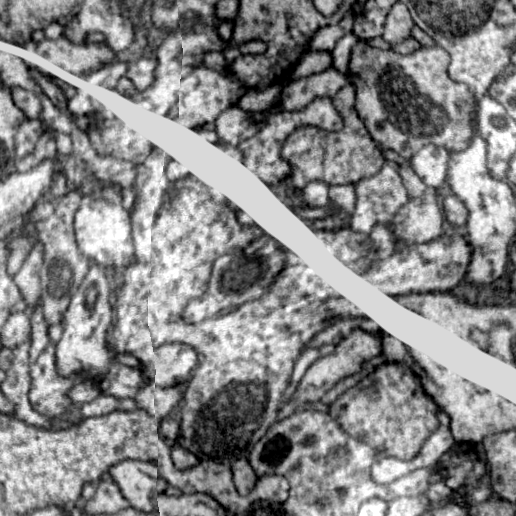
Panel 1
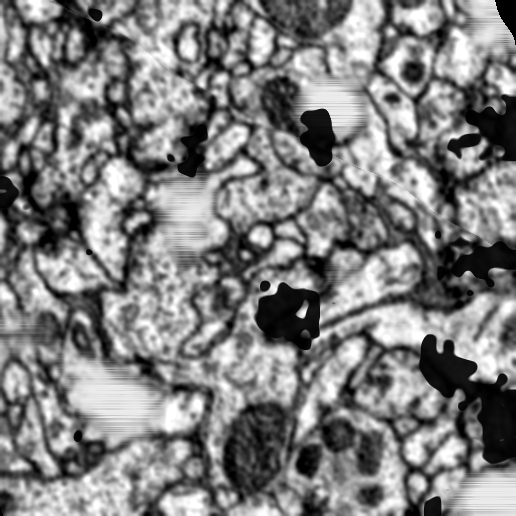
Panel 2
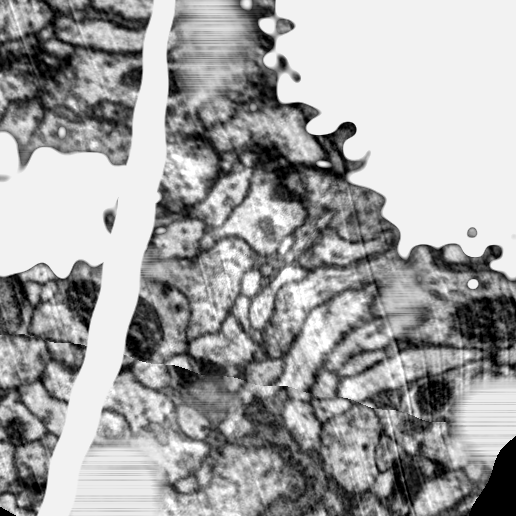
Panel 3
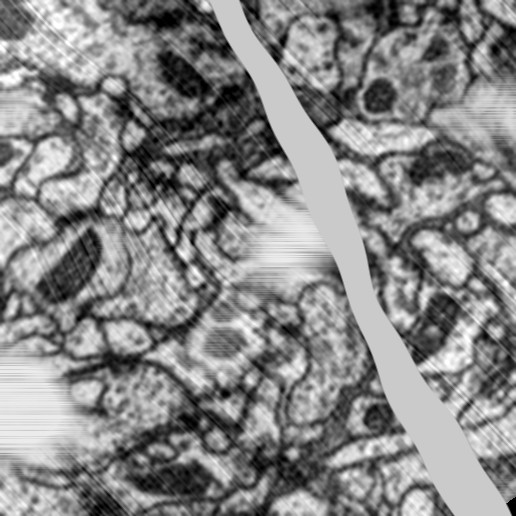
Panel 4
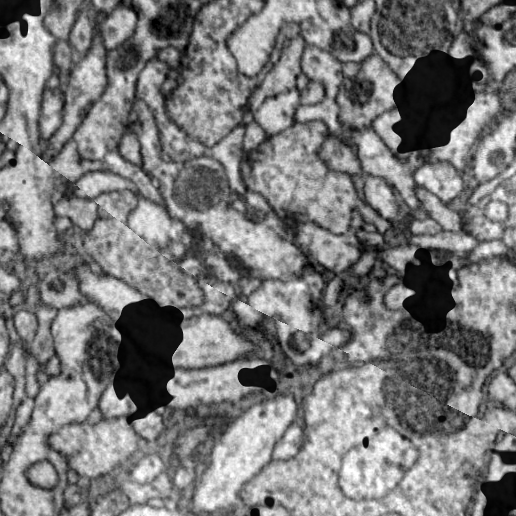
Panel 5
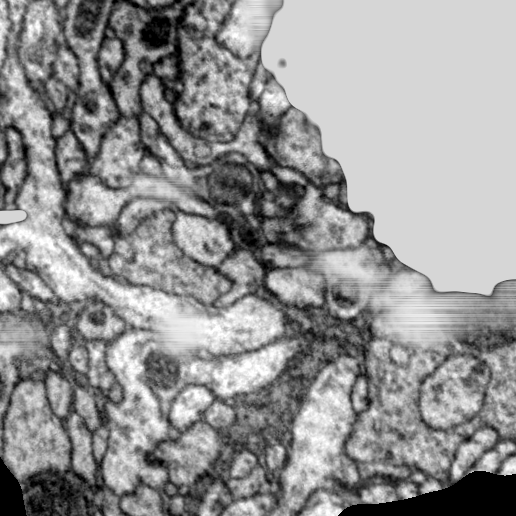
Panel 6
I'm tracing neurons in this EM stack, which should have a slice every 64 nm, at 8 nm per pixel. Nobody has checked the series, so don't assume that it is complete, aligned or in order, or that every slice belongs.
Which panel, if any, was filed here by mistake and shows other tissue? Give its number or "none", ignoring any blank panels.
none

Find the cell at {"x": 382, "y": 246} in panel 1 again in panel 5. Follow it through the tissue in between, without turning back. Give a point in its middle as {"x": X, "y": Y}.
{"x": 333, "y": 289}

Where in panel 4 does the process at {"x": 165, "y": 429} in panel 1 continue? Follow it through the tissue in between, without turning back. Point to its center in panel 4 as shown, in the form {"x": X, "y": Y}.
{"x": 468, "y": 221}

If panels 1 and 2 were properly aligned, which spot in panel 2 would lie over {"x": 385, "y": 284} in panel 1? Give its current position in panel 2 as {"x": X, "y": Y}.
{"x": 356, "y": 299}

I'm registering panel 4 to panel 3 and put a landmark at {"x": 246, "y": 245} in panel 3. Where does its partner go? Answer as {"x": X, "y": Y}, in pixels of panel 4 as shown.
{"x": 193, "y": 314}

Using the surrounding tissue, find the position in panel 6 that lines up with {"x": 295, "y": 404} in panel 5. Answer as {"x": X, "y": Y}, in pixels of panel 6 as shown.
{"x": 361, "y": 354}

